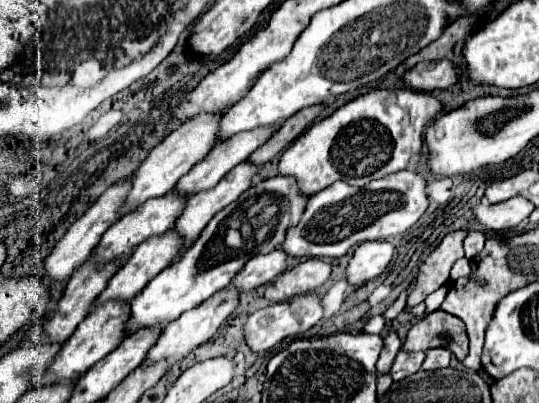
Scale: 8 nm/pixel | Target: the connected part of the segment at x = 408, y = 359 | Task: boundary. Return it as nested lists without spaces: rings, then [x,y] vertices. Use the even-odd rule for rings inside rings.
[[[400,351],[396,355],[396,359],[394,359],[394,363],[392,363],[392,369],[390,369],[392,379],[394,381],[400,381],[400,379],[416,373],[422,367],[424,357],[426,355],[422,351],[418,351],[418,353],[404,353],[404,351]]]

